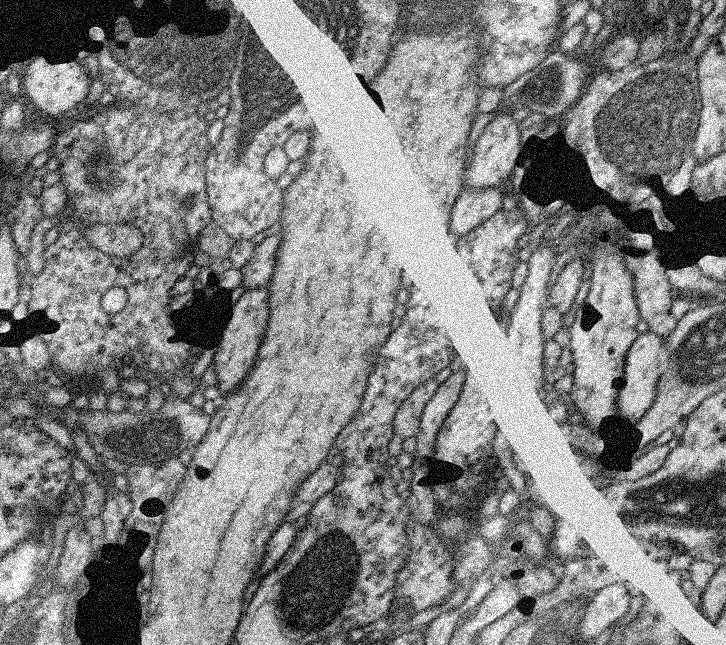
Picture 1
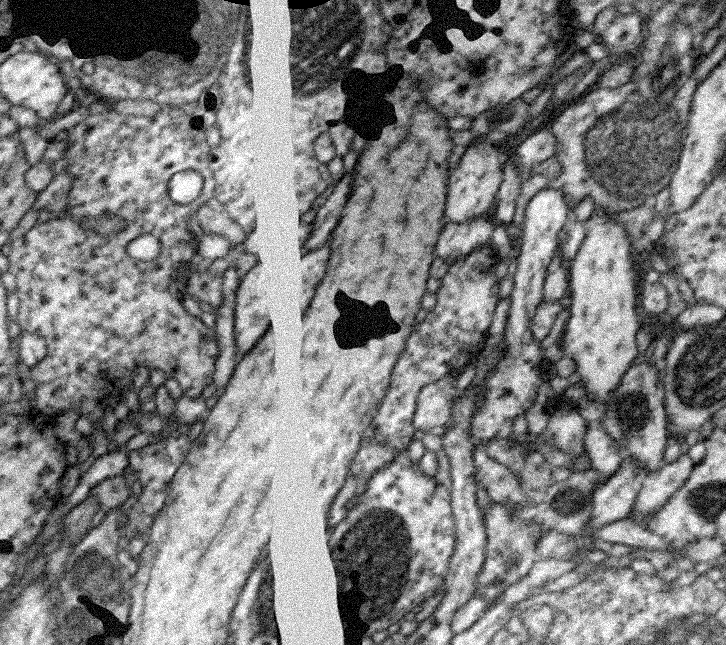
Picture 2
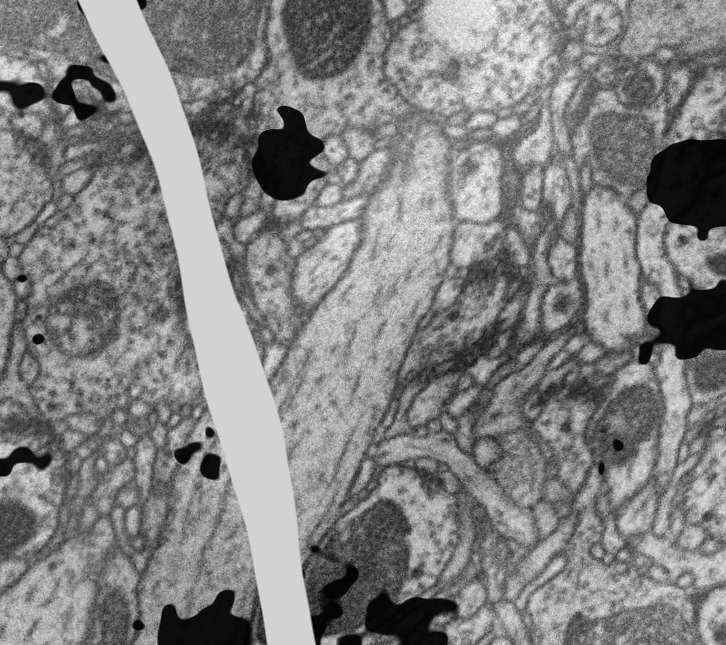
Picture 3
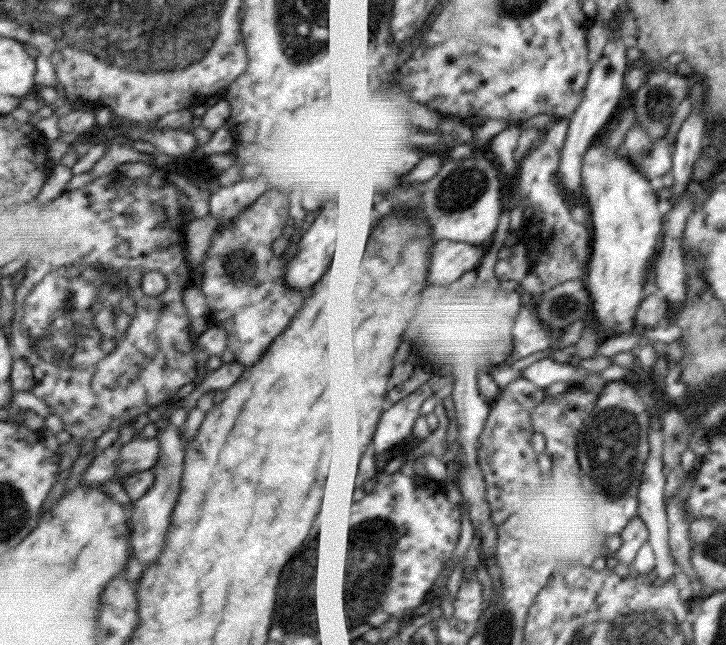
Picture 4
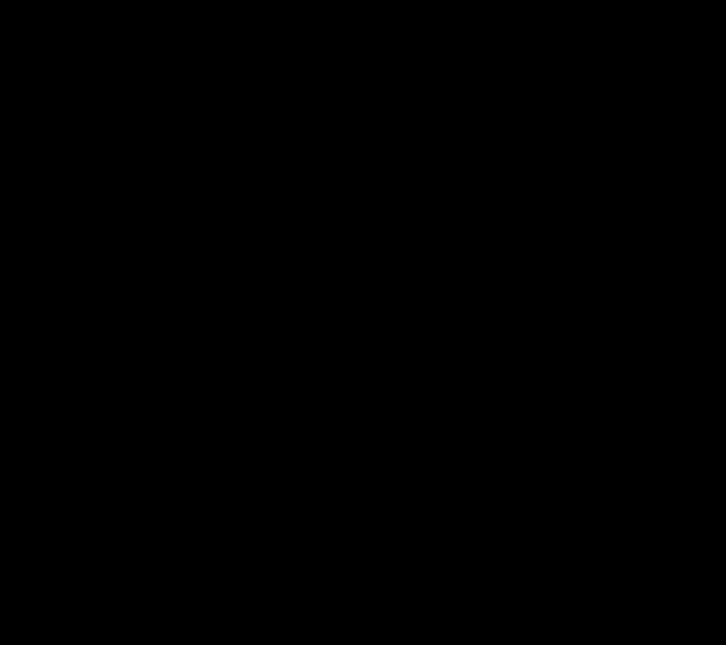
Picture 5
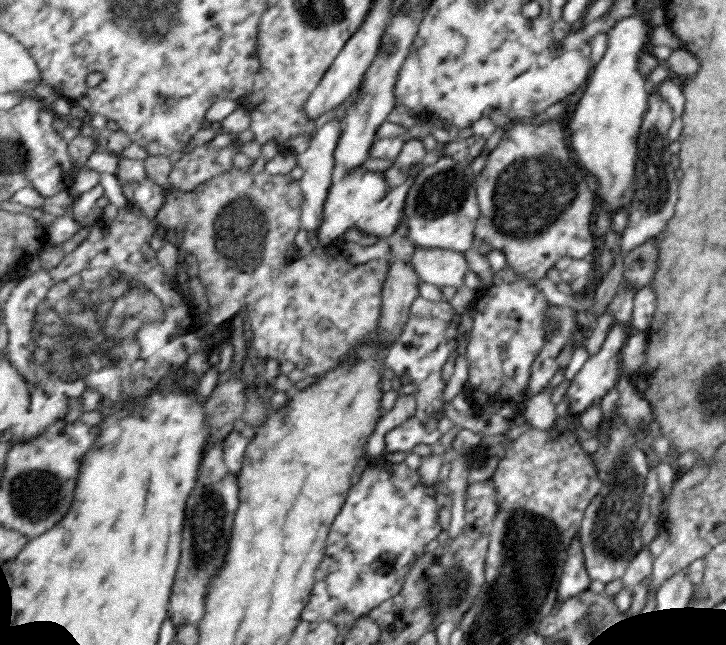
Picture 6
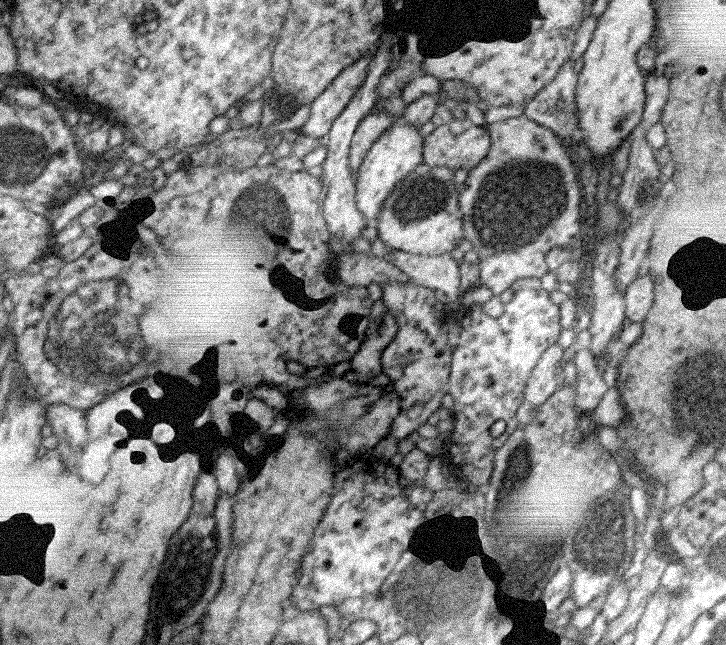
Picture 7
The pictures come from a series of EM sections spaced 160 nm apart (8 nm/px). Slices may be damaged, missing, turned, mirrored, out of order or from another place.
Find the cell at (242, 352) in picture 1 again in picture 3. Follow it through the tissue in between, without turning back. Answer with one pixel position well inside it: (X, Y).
(319, 269)

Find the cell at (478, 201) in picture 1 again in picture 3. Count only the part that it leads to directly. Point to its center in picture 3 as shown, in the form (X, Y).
(473, 243)

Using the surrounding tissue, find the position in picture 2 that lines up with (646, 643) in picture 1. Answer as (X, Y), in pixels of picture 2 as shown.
(701, 632)

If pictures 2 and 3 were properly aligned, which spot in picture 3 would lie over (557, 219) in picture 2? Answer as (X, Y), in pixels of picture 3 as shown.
(563, 213)

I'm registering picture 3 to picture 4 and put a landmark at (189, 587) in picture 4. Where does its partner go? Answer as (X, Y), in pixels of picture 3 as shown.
(187, 592)

